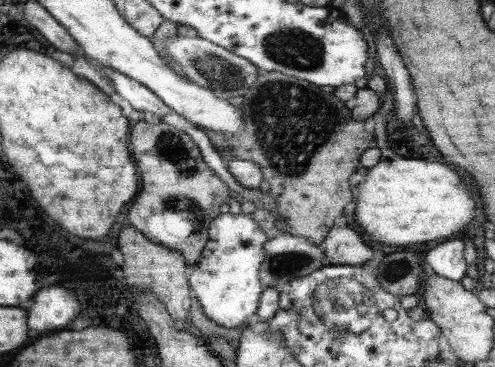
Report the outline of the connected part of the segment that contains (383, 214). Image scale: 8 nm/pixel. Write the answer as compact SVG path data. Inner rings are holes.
M387 90L382 97L382 105L370 120L373 134L375 134L374 145L381 150L381 161L370 168L365 182L361 182L356 189L355 217L361 229L373 241L379 241L379 243L385 243L385 245L425 243L425 241L435 241L435 239L441 239L441 237L449 237L449 235L465 229L467 223L473 221L475 207L477 207L477 199L471 193L467 181L453 167L449 167L445 163L408 158L390 150L387 143L386 115L393 108L393 94L390 90Z

